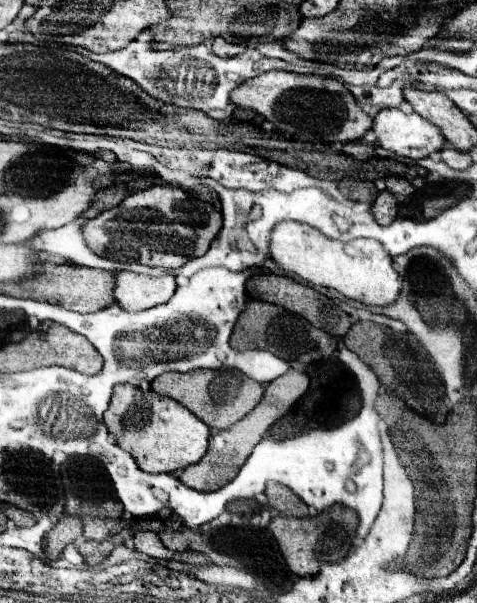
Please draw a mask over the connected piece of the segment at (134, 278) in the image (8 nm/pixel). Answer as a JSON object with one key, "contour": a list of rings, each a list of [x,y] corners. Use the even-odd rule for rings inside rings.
{"contour":[[[121,271],[117,273],[115,281],[115,301],[125,311],[143,311],[159,303],[167,303],[177,289],[173,275],[149,277],[131,271]]]}

